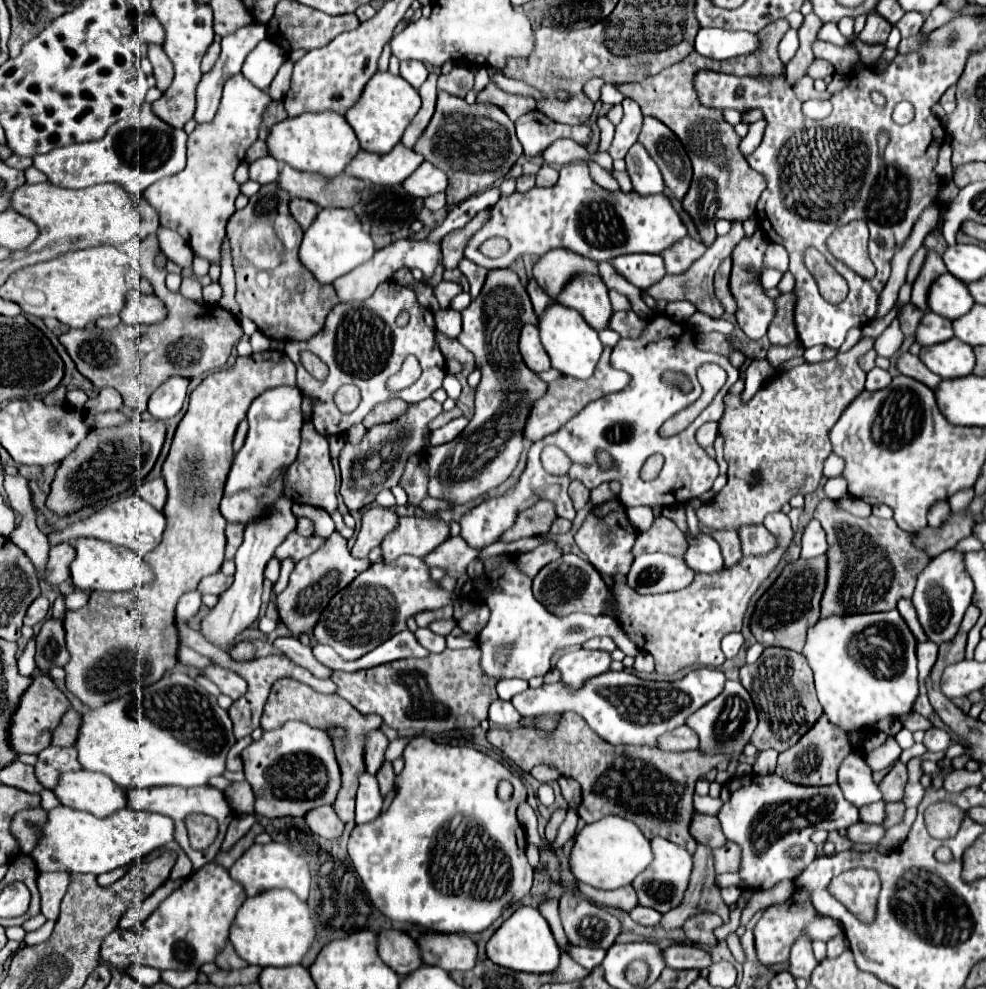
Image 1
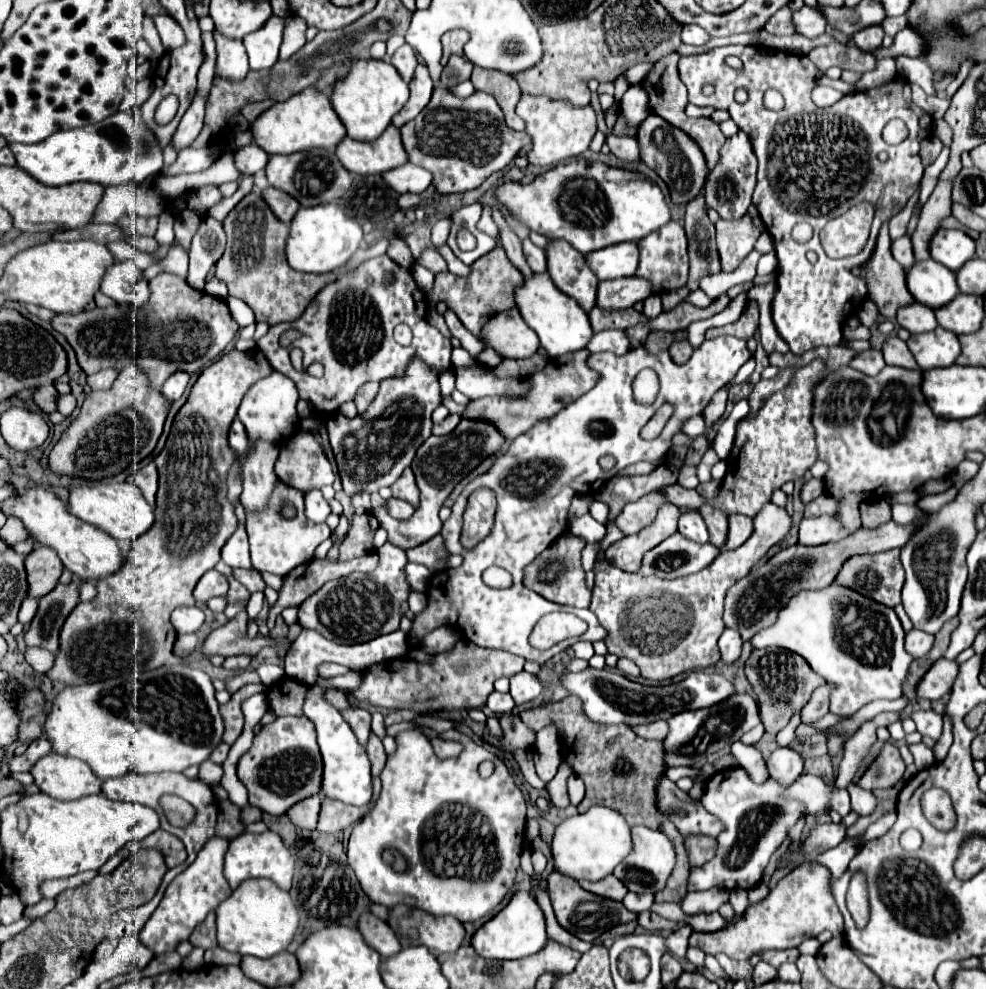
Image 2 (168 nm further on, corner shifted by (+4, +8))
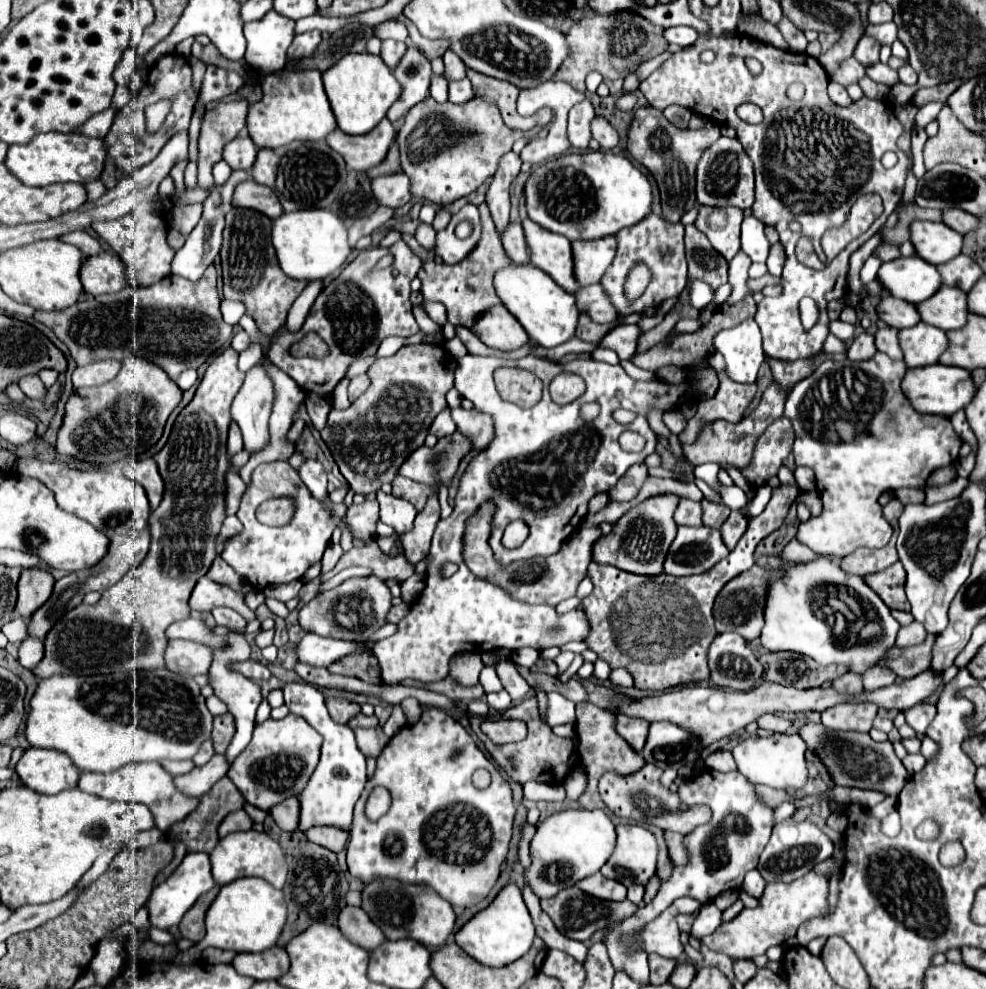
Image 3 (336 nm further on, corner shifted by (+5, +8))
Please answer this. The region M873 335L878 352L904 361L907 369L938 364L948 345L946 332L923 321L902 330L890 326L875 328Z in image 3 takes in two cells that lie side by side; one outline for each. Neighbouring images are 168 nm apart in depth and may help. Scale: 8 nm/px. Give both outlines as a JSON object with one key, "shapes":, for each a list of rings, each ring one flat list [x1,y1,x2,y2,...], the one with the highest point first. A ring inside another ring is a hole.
{"shapes":[[[919,321,919,323,912,326,912,328,898,330,898,339,901,351,903,351,902,361,907,365,907,369,938,364,939,357,945,352,948,345,946,332,935,326,925,324,923,321]],[[887,326,886,328,875,328,873,330,875,347,878,352,887,354,893,360,902,361,903,351,898,339,898,330,896,328]]]}

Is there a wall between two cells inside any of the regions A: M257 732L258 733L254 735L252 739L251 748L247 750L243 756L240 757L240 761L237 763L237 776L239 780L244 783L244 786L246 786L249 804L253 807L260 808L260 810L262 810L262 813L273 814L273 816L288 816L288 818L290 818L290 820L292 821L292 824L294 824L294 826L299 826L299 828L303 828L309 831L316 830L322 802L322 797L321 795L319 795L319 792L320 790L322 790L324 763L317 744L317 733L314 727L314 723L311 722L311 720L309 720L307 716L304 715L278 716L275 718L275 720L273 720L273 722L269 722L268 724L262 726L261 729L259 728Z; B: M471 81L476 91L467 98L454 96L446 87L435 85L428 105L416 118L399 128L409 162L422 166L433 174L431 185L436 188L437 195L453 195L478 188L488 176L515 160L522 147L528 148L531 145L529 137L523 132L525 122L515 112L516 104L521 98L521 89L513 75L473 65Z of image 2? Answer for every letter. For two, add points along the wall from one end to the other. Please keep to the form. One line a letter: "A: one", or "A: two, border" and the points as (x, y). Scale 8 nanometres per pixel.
A: two, border (318, 795), (310, 795), (298, 801), (285, 815)
B: two, border (476, 91), (481, 90), (489, 93), (499, 105), (505, 123), (513, 129), (522, 131)

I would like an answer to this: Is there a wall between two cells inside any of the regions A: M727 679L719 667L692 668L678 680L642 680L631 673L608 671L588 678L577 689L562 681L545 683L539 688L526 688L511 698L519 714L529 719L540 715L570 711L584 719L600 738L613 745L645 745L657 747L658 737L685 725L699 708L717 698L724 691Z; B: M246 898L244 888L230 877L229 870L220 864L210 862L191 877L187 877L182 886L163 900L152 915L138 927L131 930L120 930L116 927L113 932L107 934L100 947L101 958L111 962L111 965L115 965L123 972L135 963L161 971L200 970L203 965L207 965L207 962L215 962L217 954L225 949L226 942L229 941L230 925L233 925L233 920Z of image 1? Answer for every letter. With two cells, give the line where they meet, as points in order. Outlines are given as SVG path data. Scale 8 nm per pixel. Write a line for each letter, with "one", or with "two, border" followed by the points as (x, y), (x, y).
A: one
B: one

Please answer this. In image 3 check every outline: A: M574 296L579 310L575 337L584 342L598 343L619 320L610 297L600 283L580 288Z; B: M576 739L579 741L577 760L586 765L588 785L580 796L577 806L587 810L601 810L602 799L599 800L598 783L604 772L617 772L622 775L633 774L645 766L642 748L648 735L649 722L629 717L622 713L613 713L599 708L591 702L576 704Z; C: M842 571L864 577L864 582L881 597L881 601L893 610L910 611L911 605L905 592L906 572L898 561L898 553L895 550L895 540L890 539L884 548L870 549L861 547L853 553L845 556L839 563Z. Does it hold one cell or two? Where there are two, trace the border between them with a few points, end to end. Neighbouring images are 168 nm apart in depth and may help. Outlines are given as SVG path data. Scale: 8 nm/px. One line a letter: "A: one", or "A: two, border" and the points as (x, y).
A: two, border (579, 313), (583, 312), (597, 323), (616, 323)
B: two, border (614, 713), (614, 729), (632, 749), (641, 753)
C: two, border (897, 561), (884, 569), (863, 576)

